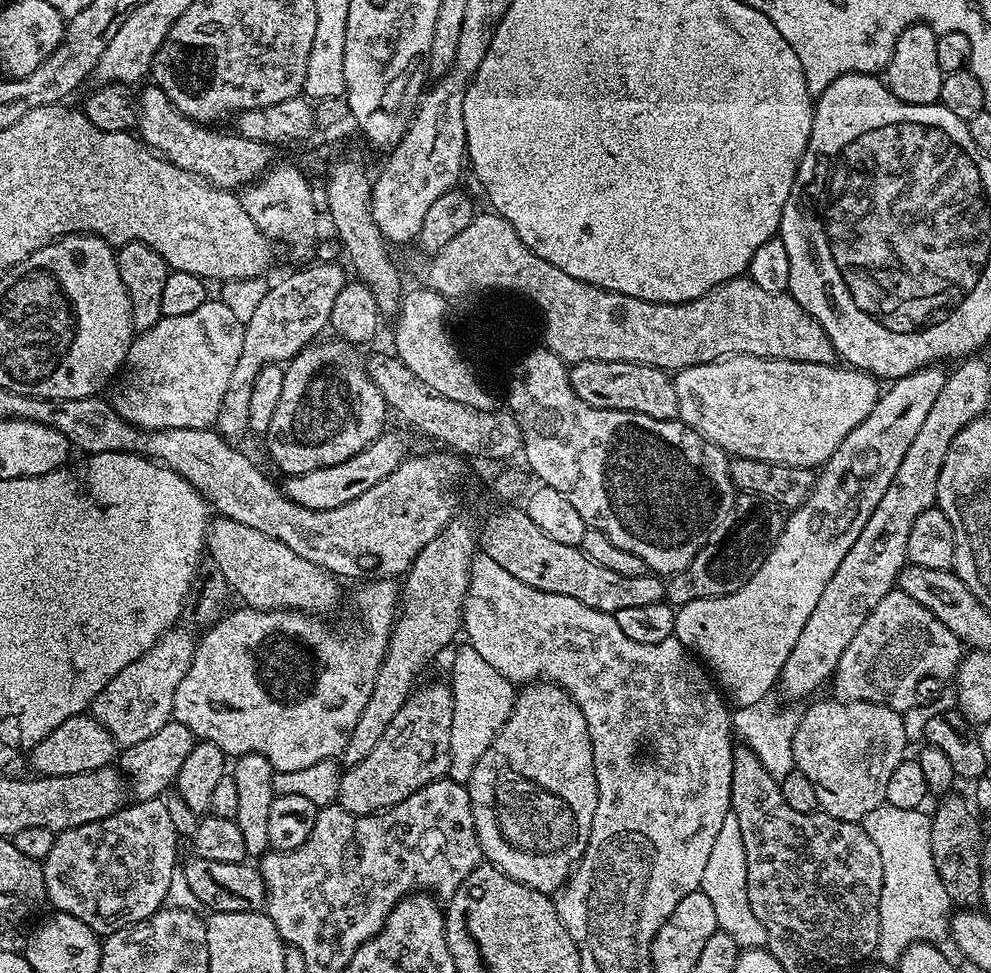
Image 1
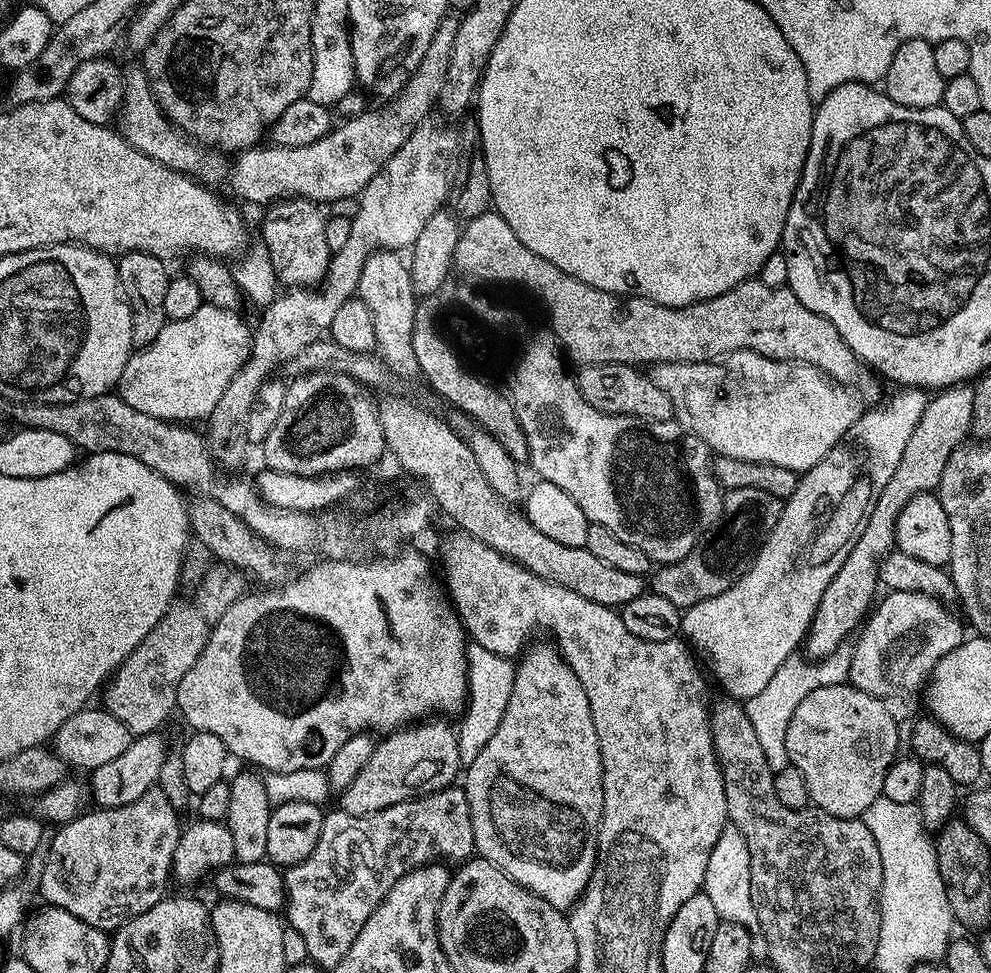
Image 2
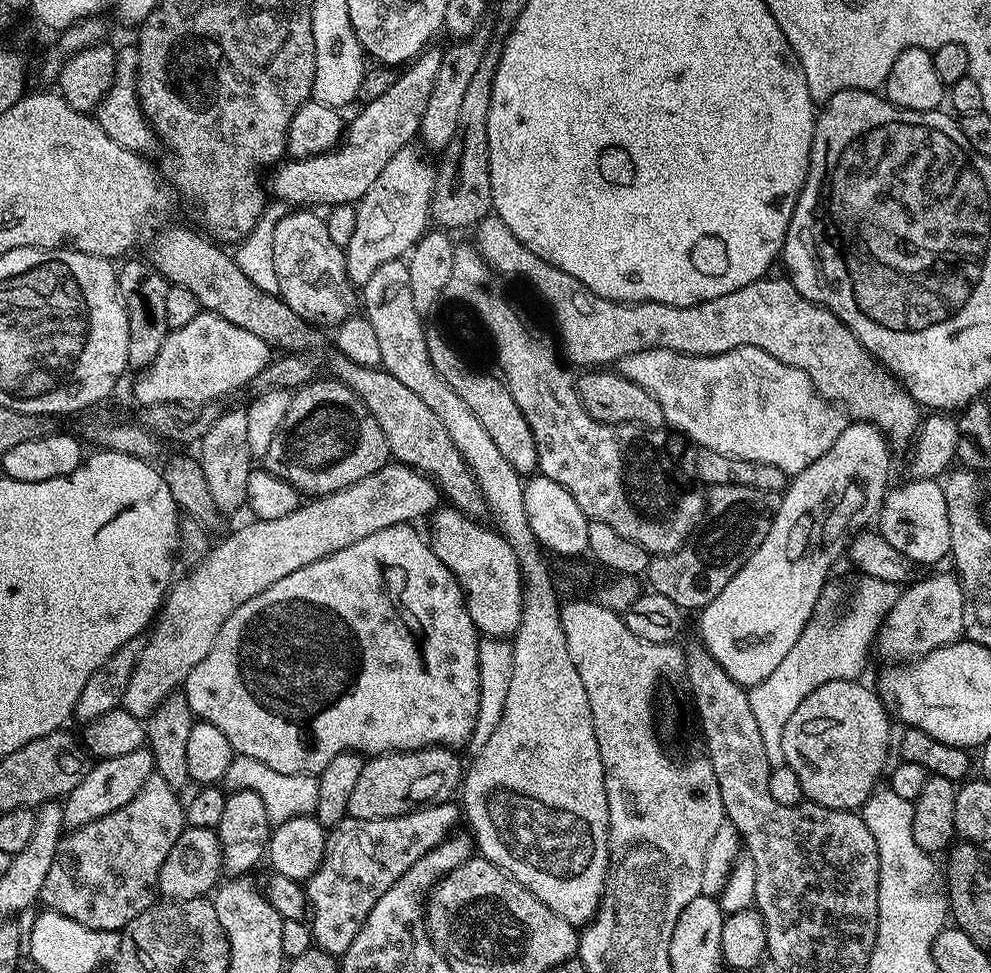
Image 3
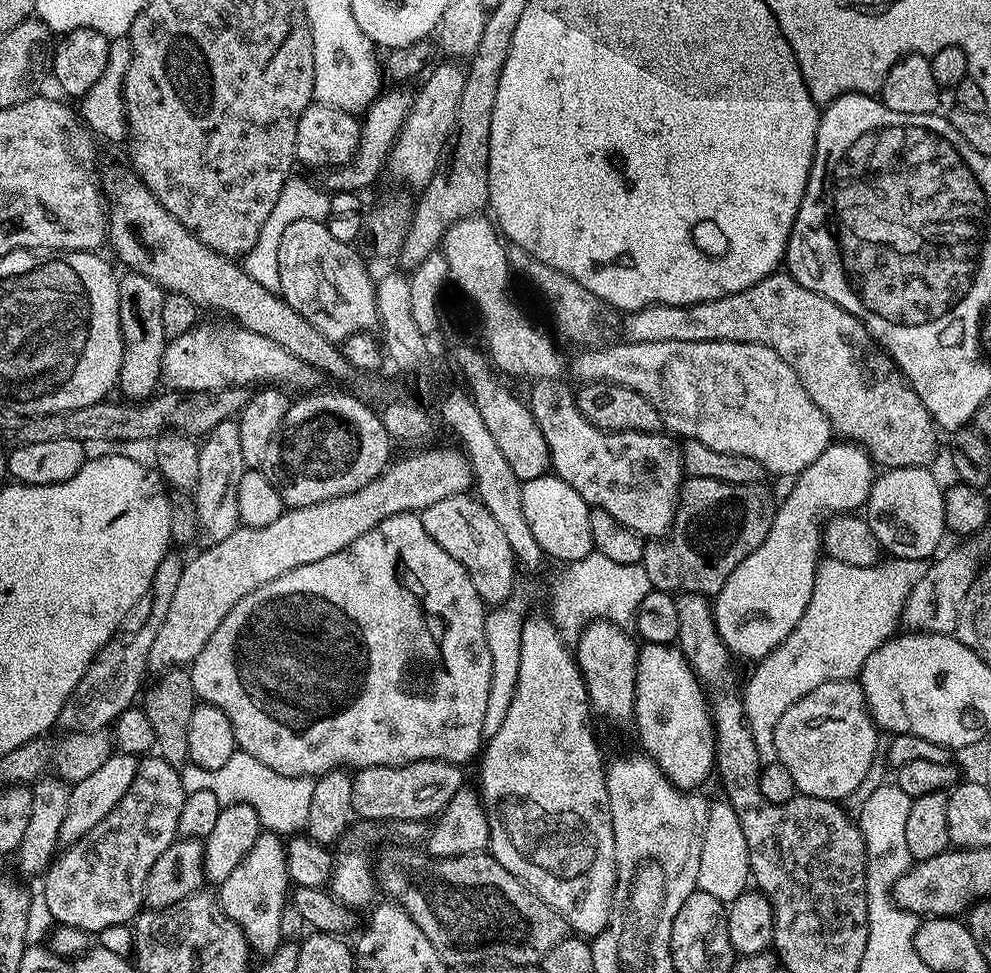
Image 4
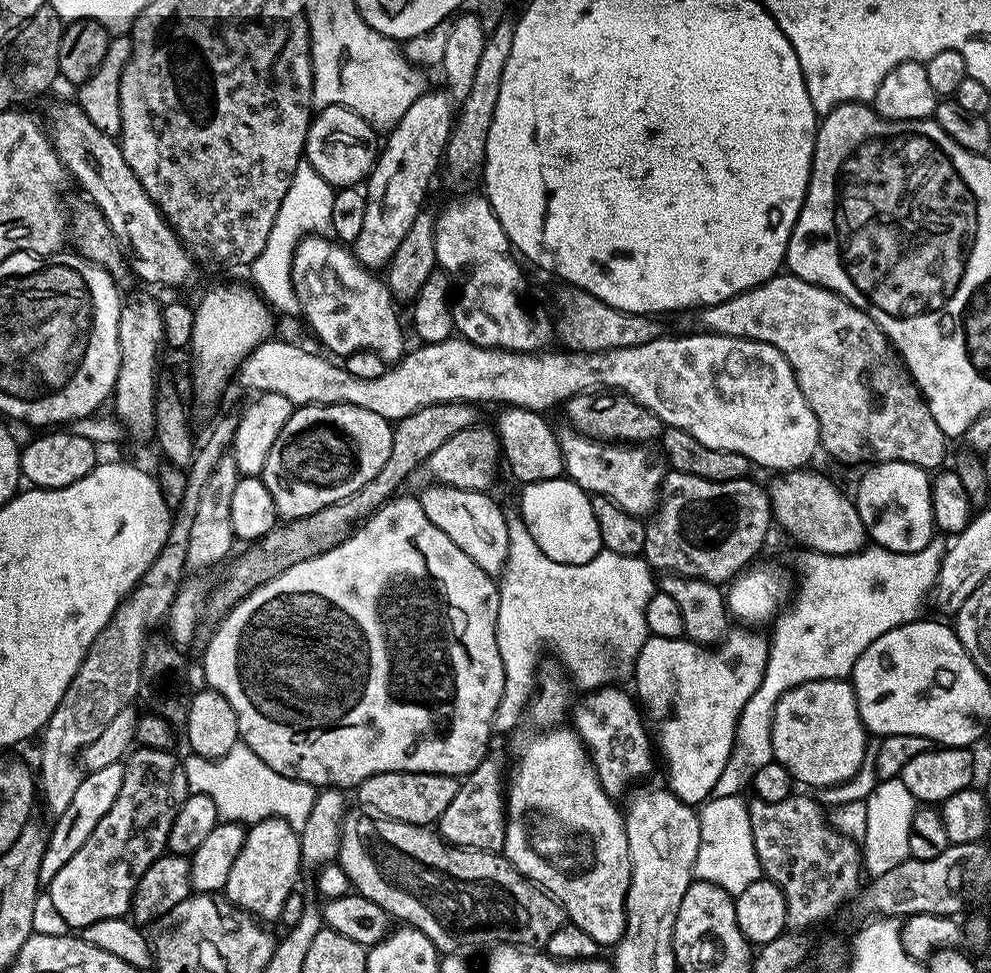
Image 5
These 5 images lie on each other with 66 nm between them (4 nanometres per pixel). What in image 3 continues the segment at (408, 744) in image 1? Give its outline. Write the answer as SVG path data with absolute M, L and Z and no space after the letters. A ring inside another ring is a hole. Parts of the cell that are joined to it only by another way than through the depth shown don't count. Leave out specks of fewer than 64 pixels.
M443 746L416 748L412 752L385 752L365 759L362 774L350 793L348 816L353 820L377 820L401 816L427 804L442 804L457 795L462 784L462 764L455 751Z

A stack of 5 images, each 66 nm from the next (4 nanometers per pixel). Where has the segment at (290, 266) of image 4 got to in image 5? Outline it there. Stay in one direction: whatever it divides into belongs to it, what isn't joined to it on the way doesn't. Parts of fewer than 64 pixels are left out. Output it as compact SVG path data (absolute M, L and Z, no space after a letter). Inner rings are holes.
M324 234L306 236L292 255L292 285L294 294L298 294L302 320L312 327L313 334L329 348L327 351L333 357L343 358L354 352L370 350L378 354L378 358L382 358L385 365L397 363L400 357L405 355L406 347L404 348L404 334L400 330L400 322L396 318L397 305L387 283L381 277L379 280L375 271L359 264L355 255L343 243L332 238L327 240L328 238Z

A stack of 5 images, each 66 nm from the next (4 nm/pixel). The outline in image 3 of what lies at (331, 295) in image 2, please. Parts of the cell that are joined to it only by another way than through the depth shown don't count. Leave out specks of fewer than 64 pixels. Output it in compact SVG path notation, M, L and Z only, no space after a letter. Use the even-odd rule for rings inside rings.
M409 146L398 150L382 174L356 204L356 227L345 249L349 281L363 286L384 262L401 259L424 235L430 222L436 168L424 161L425 149ZM247 407L228 408L221 411L206 430L206 434L198 441L198 459L202 466L202 474L206 478L206 486L210 490L210 498L221 514L236 512L245 507L248 498L248 479L254 467L254 457L248 445L246 414Z

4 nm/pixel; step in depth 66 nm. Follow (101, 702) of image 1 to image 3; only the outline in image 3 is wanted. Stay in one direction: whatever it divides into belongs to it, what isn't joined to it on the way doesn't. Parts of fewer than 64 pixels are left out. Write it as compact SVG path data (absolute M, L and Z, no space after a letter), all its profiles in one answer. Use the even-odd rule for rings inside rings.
M389 462L382 465L374 474L366 474L358 482L346 486L337 492L318 496L301 503L286 518L273 520L253 519L252 524L244 524L237 532L232 532L221 544L213 543L209 547L206 558L193 568L187 569L184 577L177 579L168 589L159 613L147 633L148 641L143 641L136 659L134 670L130 674L130 682L124 691L123 708L142 721L150 716L167 696L175 693L183 685L184 679L210 654L210 646L214 646L214 638L218 638L218 630L242 606L242 602L250 602L254 594L262 594L278 578L286 578L286 574L294 574L294 570L302 570L302 566L310 566L310 562L318 562L378 530L386 530L386 526L417 522L425 516L431 517L441 507L442 497L439 488L431 476L425 476L411 468L409 464Z

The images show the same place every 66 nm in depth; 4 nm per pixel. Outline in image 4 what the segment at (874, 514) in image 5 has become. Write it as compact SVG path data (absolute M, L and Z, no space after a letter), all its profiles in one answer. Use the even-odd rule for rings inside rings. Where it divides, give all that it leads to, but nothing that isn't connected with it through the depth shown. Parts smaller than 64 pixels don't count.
M928 466L890 468L881 471L872 481L866 505L866 519L870 530L874 530L874 538L878 538L881 549L889 557L897 560L927 561L937 555L936 547L943 542L944 536L946 537L945 489L940 488L932 470Z

